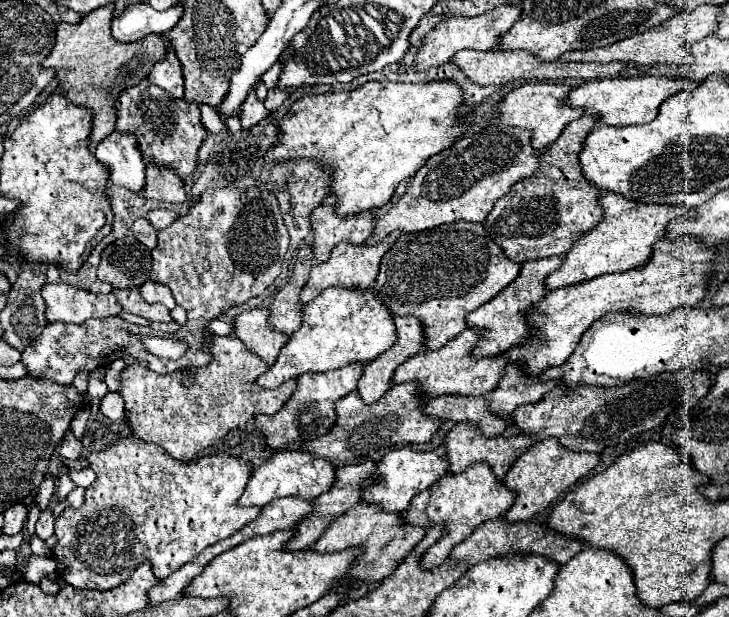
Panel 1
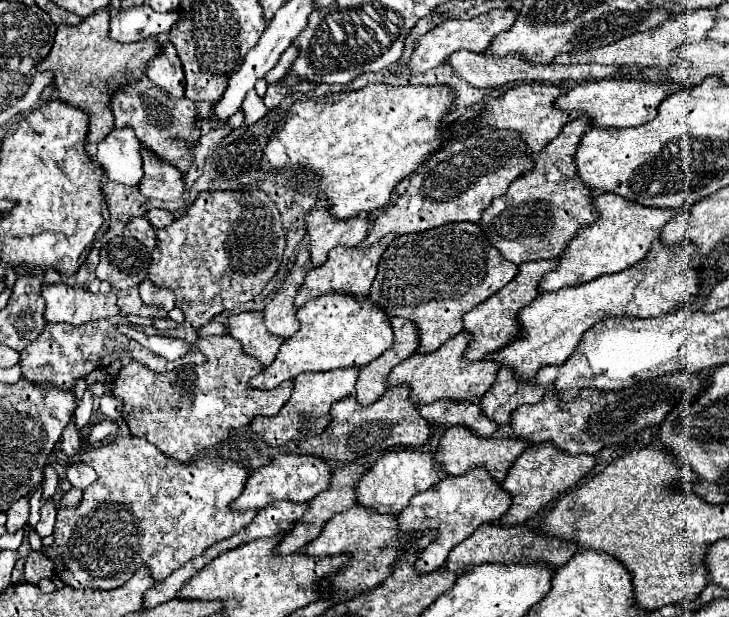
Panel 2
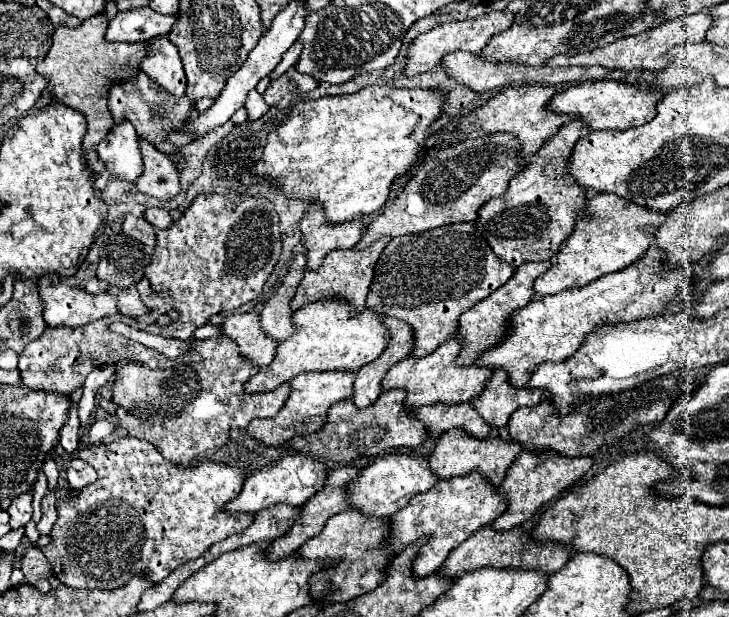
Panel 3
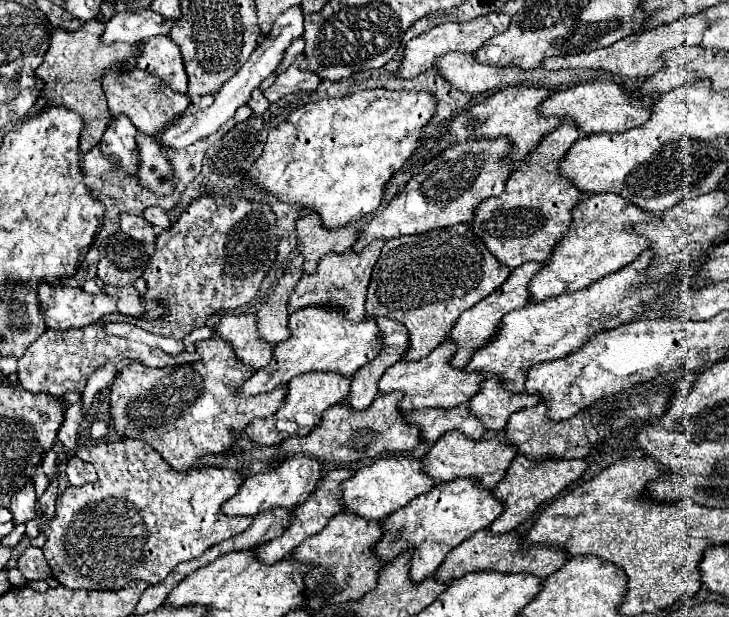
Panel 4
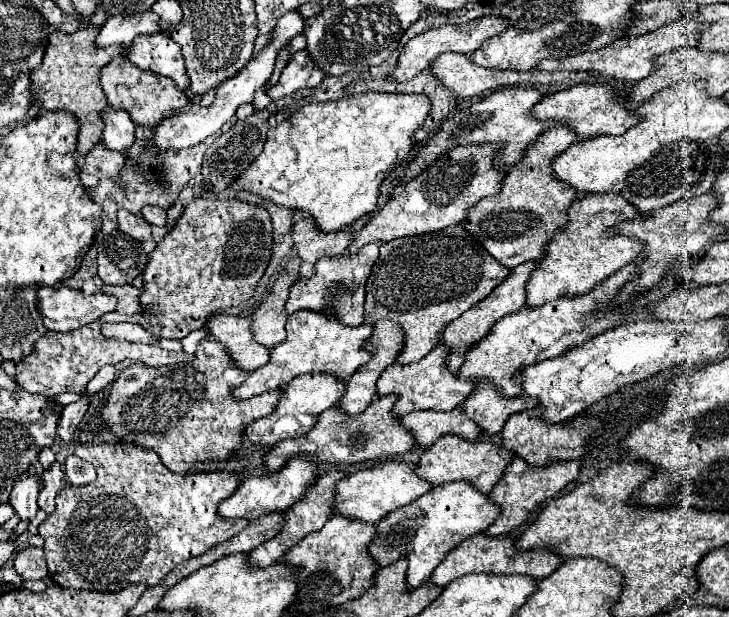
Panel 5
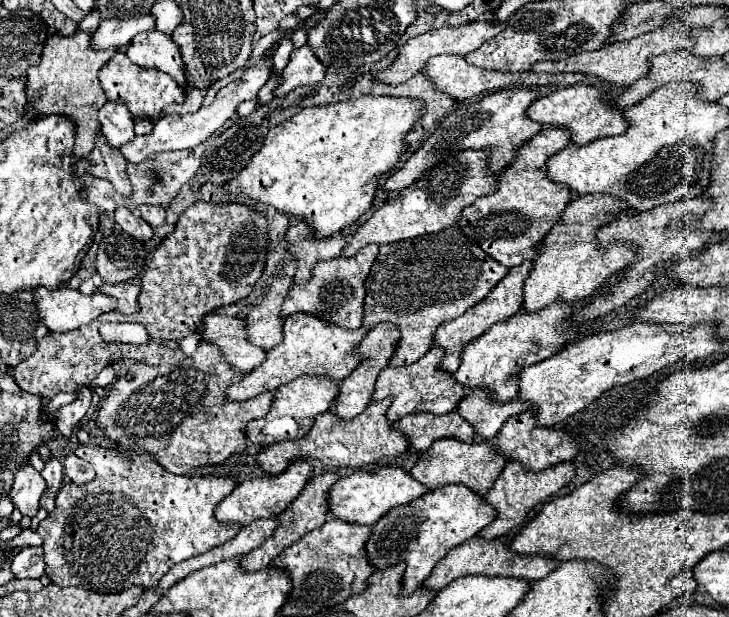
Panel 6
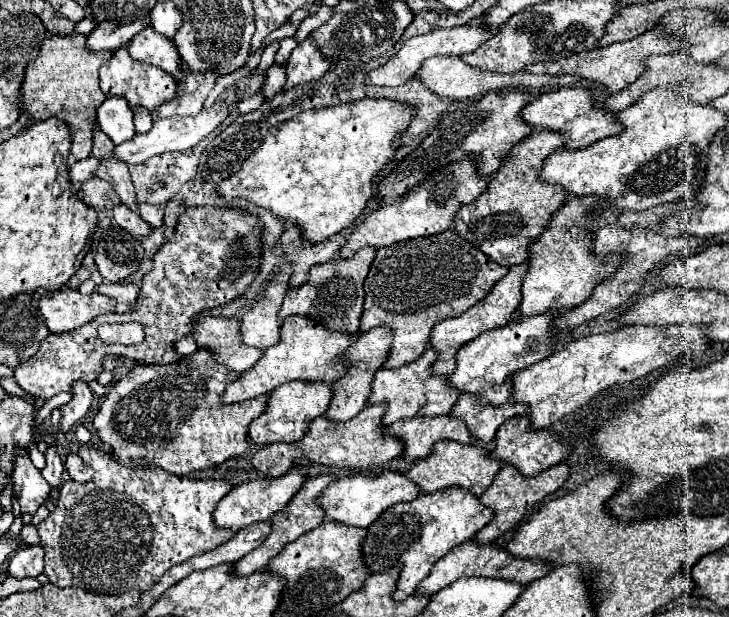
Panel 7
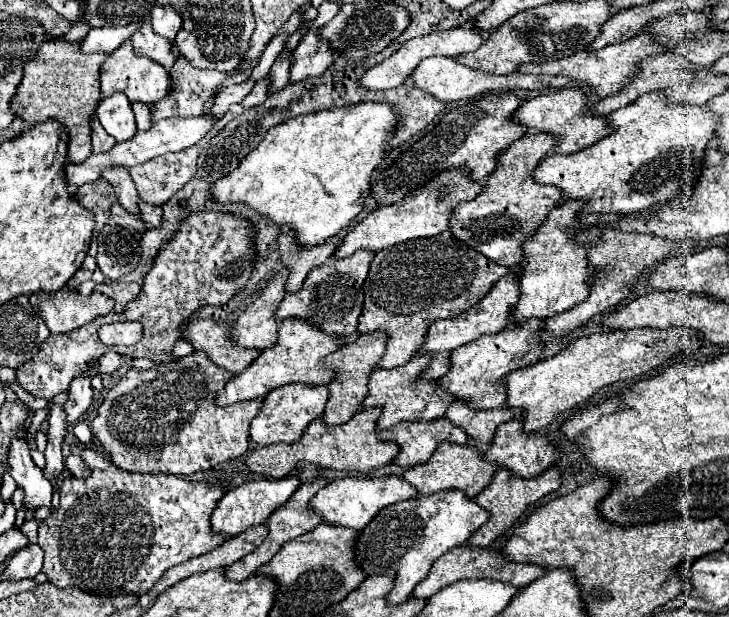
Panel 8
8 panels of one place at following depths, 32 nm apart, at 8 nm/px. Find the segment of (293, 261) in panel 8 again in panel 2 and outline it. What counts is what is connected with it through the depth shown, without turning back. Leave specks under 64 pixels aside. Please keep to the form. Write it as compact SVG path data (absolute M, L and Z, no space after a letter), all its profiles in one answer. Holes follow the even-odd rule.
M320 206L320 208L312 208L306 216L306 230L310 236L310 252L312 252L312 266L320 266L324 264L324 260L328 258L328 252L334 246L358 246L366 236L368 230L372 228L372 222L368 220L368 214L362 216L354 216L348 220L336 220L330 212L328 206Z

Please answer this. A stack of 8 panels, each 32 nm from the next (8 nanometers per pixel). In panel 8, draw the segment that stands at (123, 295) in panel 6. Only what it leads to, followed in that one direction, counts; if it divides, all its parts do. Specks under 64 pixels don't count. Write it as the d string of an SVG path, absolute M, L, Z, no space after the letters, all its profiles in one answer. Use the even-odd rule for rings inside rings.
M108 282L108 284L98 284L94 290L110 296L116 302L114 312L124 312L126 304L136 300L140 286L136 282Z

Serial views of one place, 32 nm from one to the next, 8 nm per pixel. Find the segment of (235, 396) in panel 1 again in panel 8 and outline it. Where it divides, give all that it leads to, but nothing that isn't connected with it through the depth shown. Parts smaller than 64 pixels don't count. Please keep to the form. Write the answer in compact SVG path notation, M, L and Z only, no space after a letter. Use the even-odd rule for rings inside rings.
M194 352L190 356L174 360L174 364L158 364L150 370L128 370L126 376L106 392L104 402L92 420L92 432L108 452L114 464L136 472L166 472L174 476L188 476L200 470L210 470L220 462L242 456L248 450L248 426L258 416L264 398L248 400L232 406L216 406L218 392L232 380L234 374L220 368L204 356Z

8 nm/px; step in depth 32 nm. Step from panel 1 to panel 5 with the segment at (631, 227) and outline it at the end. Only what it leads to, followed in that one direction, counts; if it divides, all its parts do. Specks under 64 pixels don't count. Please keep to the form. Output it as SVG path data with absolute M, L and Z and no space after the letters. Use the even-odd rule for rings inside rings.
M586 194L582 200L574 200L574 204L568 210L568 224L562 232L558 232L552 242L548 244L546 256L538 262L538 268L534 270L534 274L530 276L528 284L526 284L526 294L528 306L542 306L550 300L556 300L560 296L576 296L576 294L586 294L590 292L596 284L600 284L604 278L612 276L616 270L620 270L622 266L630 264L636 260L636 256L644 250L644 242L636 240L636 238L628 238L624 234L618 234L616 228L626 222L626 220L640 220L644 214L632 206L630 202L626 202L624 198L616 196L616 194Z

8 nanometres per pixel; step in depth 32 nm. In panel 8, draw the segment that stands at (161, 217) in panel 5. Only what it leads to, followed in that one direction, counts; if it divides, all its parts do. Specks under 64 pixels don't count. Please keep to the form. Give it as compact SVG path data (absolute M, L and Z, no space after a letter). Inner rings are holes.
M140 202L138 206L140 206L140 218L142 218L146 224L150 224L150 226L160 228L162 208L160 208L160 206L154 206L154 204L144 204L144 202Z

